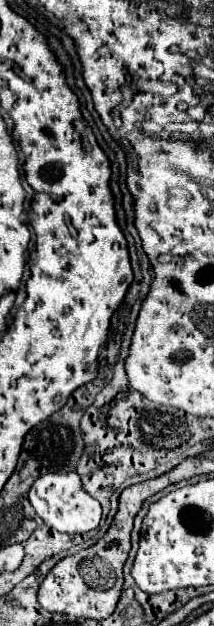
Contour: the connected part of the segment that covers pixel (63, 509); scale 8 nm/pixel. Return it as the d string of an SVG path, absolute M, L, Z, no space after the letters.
M77 471L67 473L45 473L29 489L27 495L35 513L44 523L61 533L87 533L93 531L101 521L101 505L83 487Z

